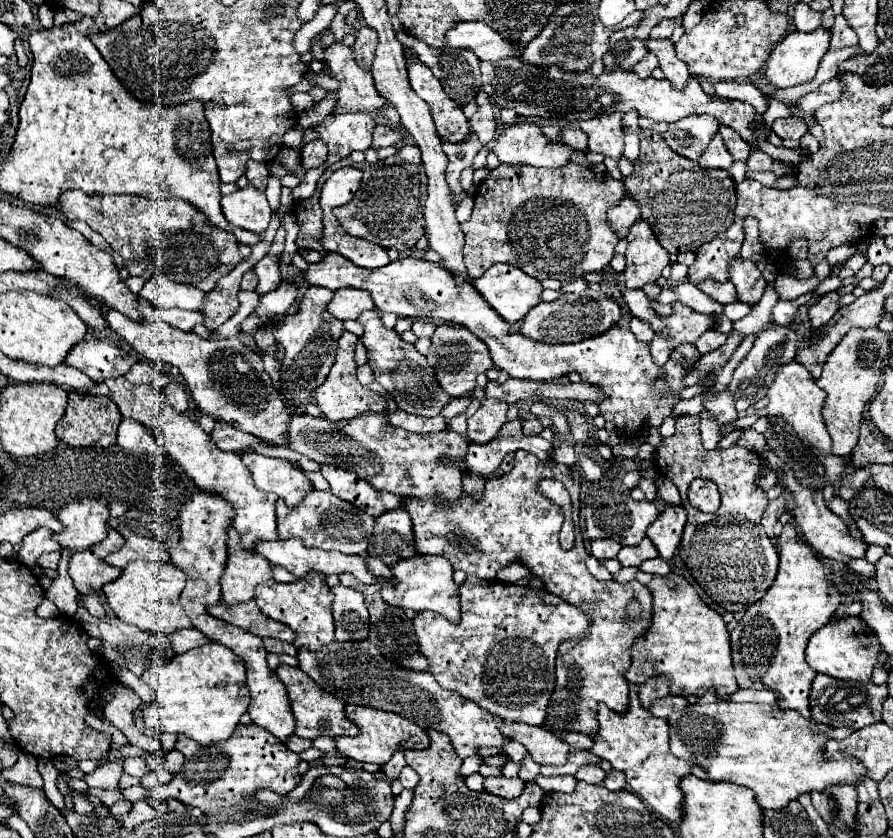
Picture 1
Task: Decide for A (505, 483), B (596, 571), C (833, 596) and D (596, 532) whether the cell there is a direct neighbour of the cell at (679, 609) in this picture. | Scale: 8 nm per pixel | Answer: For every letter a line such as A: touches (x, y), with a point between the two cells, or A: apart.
A: touches (640, 636)
B: apart
C: touches (732, 662)
D: apart

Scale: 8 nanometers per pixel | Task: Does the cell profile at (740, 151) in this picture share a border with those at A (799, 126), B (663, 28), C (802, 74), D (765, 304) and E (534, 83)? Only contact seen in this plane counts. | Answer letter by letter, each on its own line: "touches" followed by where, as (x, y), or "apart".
A: apart
B: apart
C: apart
D: apart
E: touches (738, 135)

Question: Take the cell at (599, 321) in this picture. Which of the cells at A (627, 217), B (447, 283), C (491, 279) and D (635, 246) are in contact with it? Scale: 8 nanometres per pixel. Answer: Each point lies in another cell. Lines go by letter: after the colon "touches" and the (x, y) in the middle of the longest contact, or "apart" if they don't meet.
A: apart
B: touches (565, 342)
C: touches (530, 309)
D: apart

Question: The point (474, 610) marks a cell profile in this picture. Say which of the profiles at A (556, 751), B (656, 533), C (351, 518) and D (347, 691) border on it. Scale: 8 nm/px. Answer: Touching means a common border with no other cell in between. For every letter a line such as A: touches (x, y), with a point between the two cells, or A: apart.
A: touches (522, 722)
B: apart
C: apart
D: touches (462, 696)

